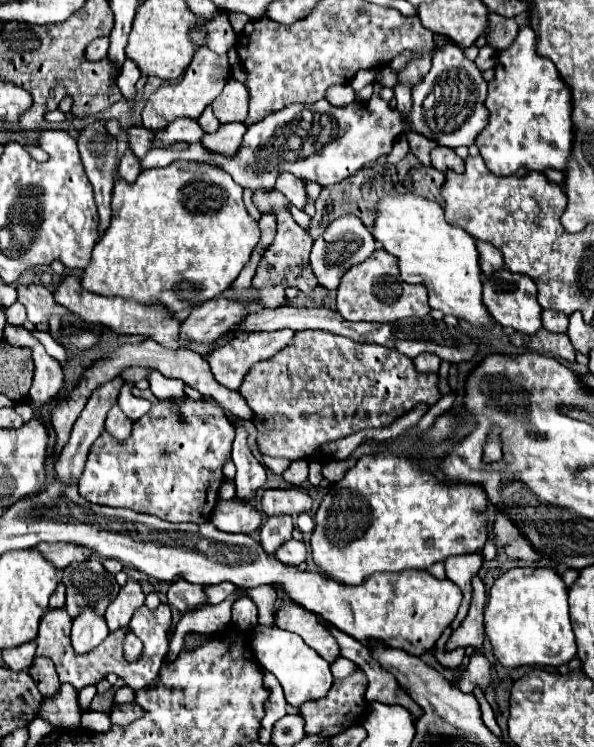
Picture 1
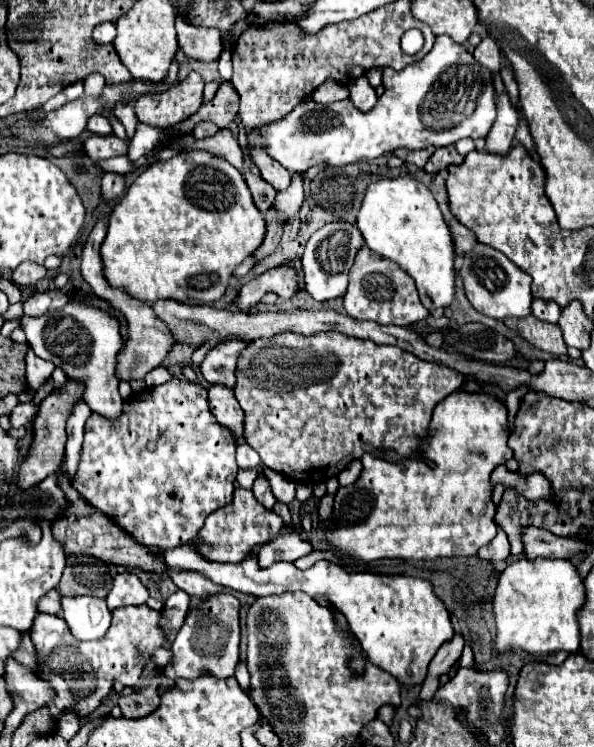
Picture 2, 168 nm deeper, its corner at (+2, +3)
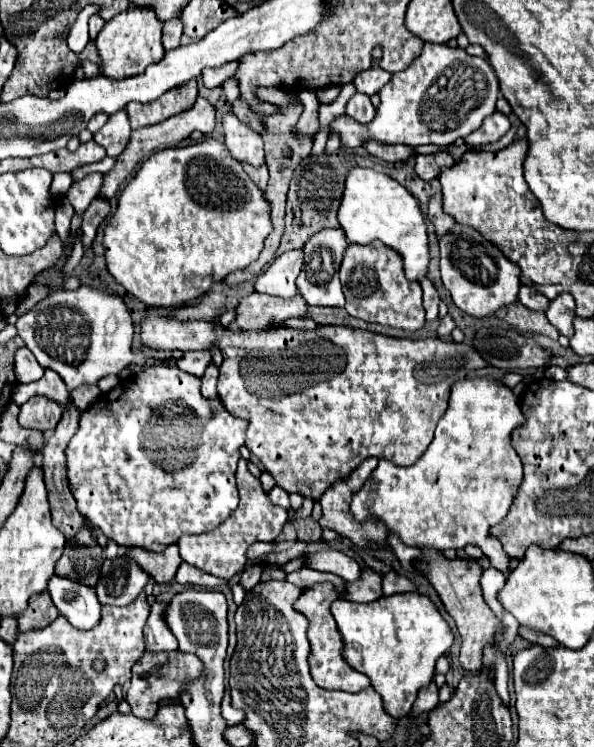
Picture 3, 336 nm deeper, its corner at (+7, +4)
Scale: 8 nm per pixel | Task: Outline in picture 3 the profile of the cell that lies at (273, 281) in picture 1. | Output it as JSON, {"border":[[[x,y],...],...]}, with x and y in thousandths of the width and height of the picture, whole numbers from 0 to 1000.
{"border":[[[409,221],[409,226],[416,229],[416,234],[423,234],[423,240],[426,240],[426,245],[439,253],[439,256],[446,256],[449,253],[449,242],[453,242],[453,234],[449,234],[449,224],[443,221],[443,224],[412,224]]]}

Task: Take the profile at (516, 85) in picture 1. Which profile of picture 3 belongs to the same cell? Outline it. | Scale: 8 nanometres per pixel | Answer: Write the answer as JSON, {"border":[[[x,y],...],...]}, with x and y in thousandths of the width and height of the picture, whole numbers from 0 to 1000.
{"border":[[[833,149],[830,154],[823,154],[816,162],[813,162],[813,170],[806,170],[806,175],[800,175],[796,181],[786,181],[783,189],[786,194],[793,197],[806,197],[806,194],[816,194],[816,191],[833,191],[840,189],[854,175],[860,173],[860,165],[857,165],[857,157]]]}

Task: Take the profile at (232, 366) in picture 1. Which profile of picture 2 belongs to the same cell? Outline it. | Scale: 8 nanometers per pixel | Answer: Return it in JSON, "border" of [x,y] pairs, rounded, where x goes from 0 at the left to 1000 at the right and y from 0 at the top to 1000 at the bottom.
{"border":[[[384,455],[367,461],[364,466],[357,466],[343,482],[337,485],[337,498],[343,503],[347,511],[354,514],[380,514],[391,517],[394,514],[394,493],[397,493],[397,482],[404,469],[414,466],[414,458],[401,458],[401,455]]]}

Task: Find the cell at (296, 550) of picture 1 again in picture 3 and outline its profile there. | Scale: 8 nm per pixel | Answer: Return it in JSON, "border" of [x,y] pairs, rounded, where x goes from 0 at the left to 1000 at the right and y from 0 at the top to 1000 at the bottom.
{"border":[[[436,751],[436,754],[419,754],[419,756],[409,762],[402,780],[406,780],[416,791],[423,791],[423,788],[426,788],[426,786],[439,778],[439,767],[443,767],[446,756],[449,756],[446,751]]]}

